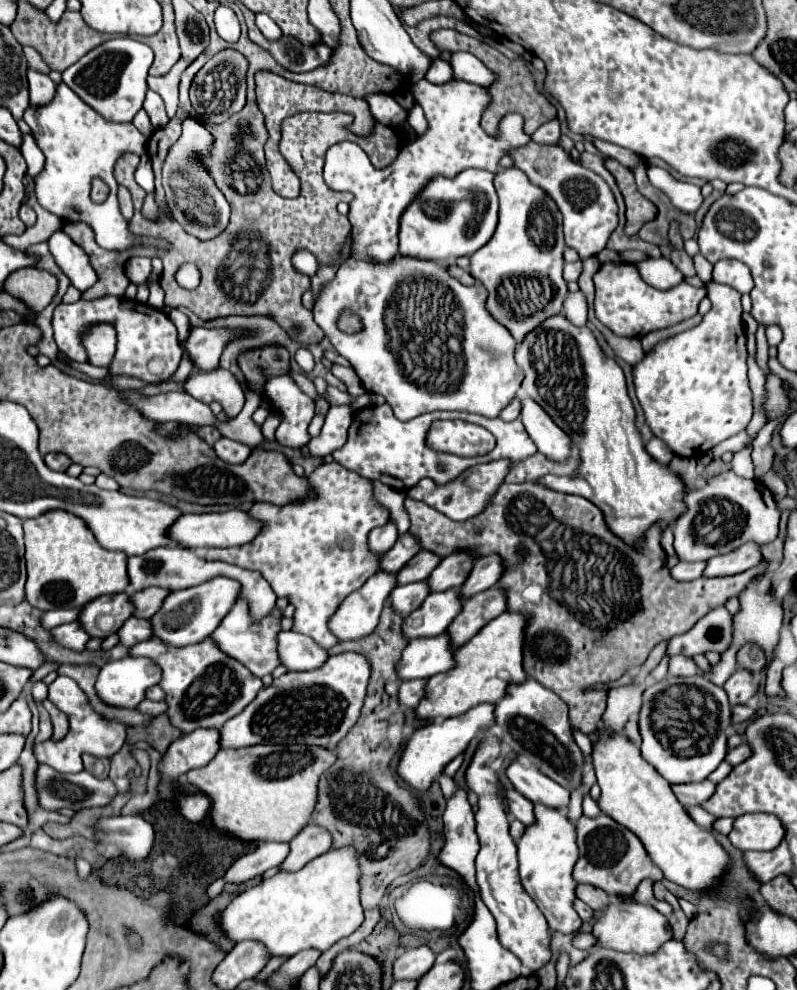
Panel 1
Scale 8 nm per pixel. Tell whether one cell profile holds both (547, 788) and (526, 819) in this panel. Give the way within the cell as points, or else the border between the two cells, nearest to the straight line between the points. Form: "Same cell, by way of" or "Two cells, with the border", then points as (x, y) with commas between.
Two cells, with the border (513, 787), (518, 792), (520, 792), (522, 796), (528, 798), (530, 802), (535, 803)

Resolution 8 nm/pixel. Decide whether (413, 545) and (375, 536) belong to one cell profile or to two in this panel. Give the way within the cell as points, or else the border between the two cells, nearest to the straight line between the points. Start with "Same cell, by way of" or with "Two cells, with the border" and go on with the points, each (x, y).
Two cells, with the border (380, 555), (384, 554), (384, 552), (388, 552), (388, 550), (390, 550), (390, 548), (394, 546), (399, 536)

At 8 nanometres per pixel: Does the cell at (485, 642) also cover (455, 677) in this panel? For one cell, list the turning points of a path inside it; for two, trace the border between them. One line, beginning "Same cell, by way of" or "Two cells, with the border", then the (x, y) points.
Same cell, by way of (476, 662)

